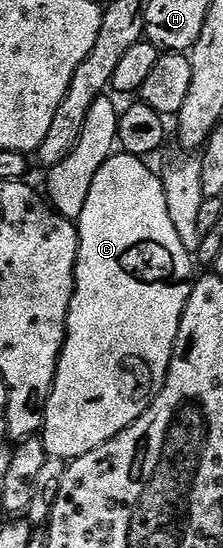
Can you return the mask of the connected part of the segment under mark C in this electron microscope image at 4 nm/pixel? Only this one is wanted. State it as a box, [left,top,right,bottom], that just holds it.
[41,154,193,462]

